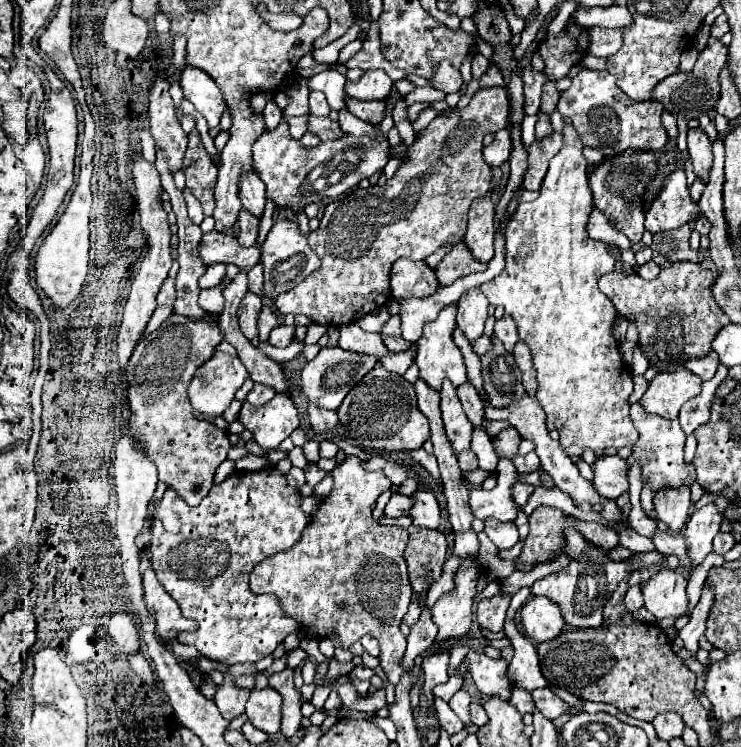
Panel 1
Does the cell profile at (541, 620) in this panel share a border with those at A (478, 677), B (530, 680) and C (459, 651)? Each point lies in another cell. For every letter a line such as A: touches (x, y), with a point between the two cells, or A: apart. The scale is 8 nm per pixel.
A: apart
B: touches (529, 638)
C: apart

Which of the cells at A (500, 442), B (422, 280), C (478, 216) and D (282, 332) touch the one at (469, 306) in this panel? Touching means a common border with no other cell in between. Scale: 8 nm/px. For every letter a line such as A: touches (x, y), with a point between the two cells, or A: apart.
A: apart
B: apart
C: apart
D: apart

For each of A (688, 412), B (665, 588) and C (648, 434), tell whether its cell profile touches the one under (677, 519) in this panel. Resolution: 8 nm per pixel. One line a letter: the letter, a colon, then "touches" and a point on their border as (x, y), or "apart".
A: apart
B: apart
C: touches (672, 487)

